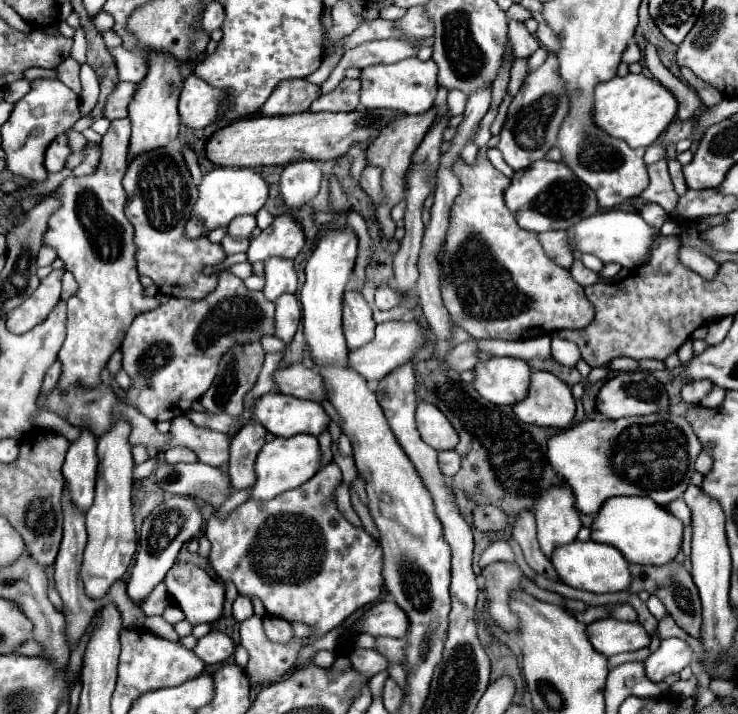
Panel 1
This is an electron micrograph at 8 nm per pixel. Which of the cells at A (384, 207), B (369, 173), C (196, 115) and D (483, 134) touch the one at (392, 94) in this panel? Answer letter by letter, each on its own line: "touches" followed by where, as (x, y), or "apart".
A: touches (414, 113)
B: apart
C: apart
D: apart

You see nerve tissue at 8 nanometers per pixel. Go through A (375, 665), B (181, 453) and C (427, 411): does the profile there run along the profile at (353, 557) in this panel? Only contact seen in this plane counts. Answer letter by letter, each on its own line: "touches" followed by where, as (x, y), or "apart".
A: apart
B: apart
C: apart

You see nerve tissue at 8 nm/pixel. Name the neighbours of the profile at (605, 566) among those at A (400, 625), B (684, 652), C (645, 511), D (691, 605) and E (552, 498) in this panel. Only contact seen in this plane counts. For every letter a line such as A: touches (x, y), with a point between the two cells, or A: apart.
A: apart
B: apart
C: touches (613, 547)
D: touches (630, 577)
E: touches (561, 545)

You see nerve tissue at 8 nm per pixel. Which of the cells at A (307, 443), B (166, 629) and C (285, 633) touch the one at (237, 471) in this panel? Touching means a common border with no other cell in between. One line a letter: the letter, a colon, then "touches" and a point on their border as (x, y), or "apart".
A: touches (252, 466)
B: apart
C: apart

